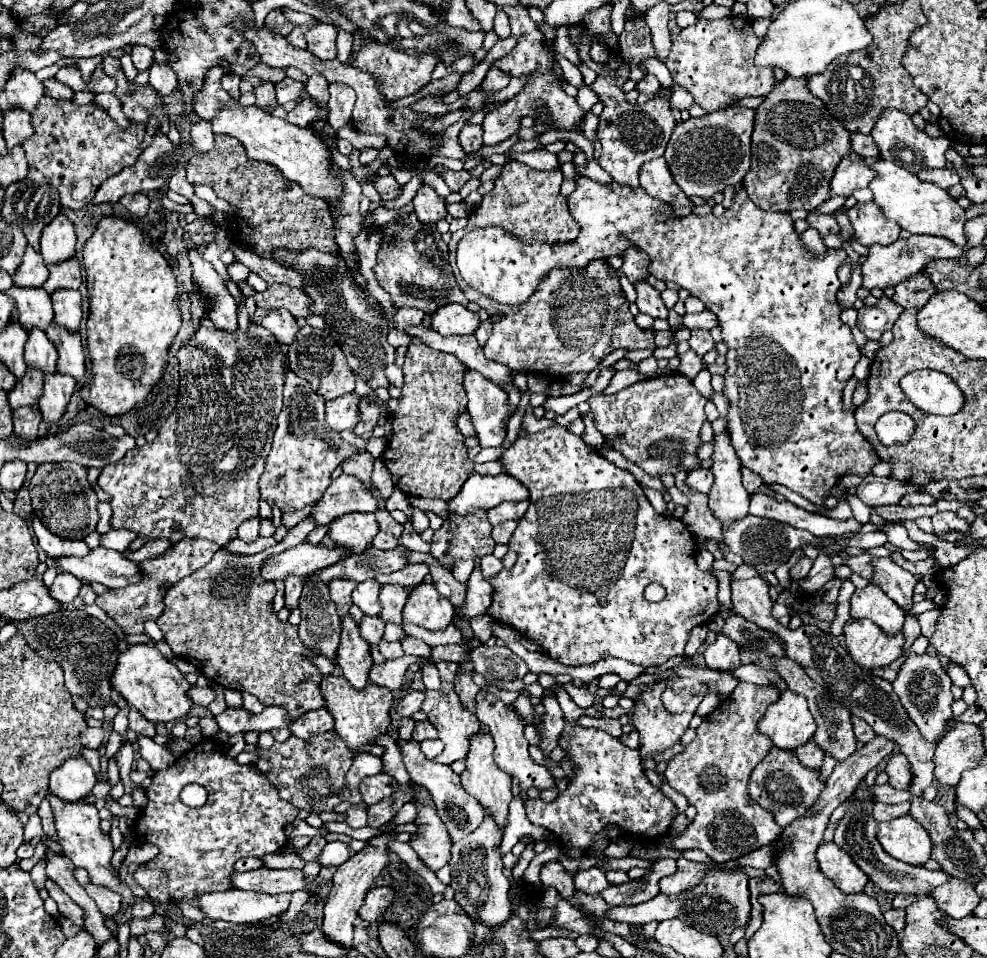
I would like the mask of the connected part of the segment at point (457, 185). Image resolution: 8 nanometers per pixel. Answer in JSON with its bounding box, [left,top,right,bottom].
[442,171,470,191]

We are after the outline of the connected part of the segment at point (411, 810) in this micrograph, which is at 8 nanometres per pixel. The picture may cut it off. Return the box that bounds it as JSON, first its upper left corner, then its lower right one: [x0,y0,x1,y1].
[394,803,416,825]

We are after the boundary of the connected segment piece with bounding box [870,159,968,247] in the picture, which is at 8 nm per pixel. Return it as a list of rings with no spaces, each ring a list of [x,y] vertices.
[[[880,159],[874,165],[874,171],[878,177],[872,179],[870,189],[874,193],[874,201],[880,205],[882,213],[886,219],[896,221],[902,229],[910,233],[920,233],[920,235],[936,235],[952,241],[958,247],[966,245],[966,233],[964,233],[964,223],[966,223],[966,211],[948,195],[948,191],[936,187],[936,183],[922,181],[904,167]]]

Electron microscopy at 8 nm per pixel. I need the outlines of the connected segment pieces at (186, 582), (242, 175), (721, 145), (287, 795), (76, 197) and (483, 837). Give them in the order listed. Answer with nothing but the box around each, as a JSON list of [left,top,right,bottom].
[[156,547,324,721],[186,135,340,259],[666,107,754,199],[250,731,354,813],[22,97,146,209],[450,815,510,927]]

